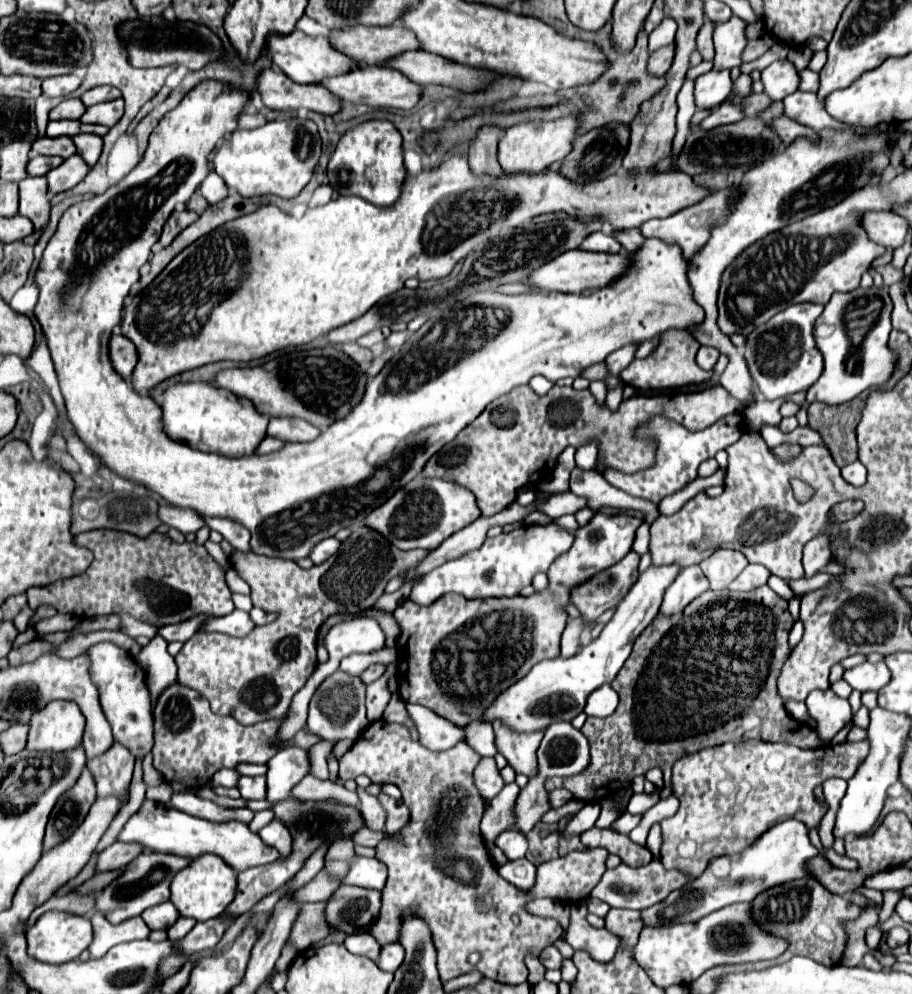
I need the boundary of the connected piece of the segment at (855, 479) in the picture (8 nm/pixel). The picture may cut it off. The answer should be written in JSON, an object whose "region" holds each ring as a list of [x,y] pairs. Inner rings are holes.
{"region":[[[855,460],[855,462],[851,462],[851,464],[847,464],[847,466],[841,468],[841,476],[851,486],[863,486],[865,480],[867,480],[867,470],[865,470],[865,466],[859,460]]]}

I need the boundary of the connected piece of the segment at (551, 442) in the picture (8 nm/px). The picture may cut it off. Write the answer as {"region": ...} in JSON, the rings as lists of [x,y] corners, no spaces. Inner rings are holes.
{"region":[[[521,386],[493,400],[493,404],[489,404],[481,416],[473,420],[473,424],[465,426],[457,434],[453,446],[449,442],[445,448],[441,448],[441,452],[431,456],[423,468],[423,476],[449,480],[471,490],[483,516],[493,516],[515,500],[515,490],[545,480],[553,472],[557,456],[567,446],[579,448],[581,442],[593,438],[599,444],[603,462],[601,470],[613,466],[621,468],[623,472],[635,472],[653,466],[653,444],[633,440],[633,426],[645,424],[649,416],[667,414],[685,428],[707,428],[721,416],[741,412],[747,406],[747,402],[733,398],[723,386],[717,386],[703,392],[631,396],[629,400],[621,402],[617,412],[611,412],[607,406],[597,406],[589,390],[555,386],[549,390],[549,394],[537,396],[529,386]]]}

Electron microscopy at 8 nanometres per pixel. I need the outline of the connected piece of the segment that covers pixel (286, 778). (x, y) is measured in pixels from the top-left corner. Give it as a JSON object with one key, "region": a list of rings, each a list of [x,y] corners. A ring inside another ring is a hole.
{"region":[[[295,746],[281,748],[269,762],[267,762],[267,802],[285,800],[291,794],[293,786],[309,774],[309,760],[307,752]]]}

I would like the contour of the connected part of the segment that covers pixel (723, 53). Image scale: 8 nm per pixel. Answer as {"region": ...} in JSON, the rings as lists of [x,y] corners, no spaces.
{"region":[[[733,18],[727,22],[717,22],[713,30],[713,42],[715,42],[715,58],[713,58],[713,70],[725,70],[735,68],[741,64],[741,52],[747,44],[747,38],[743,34],[745,22],[737,20],[733,24]]]}

